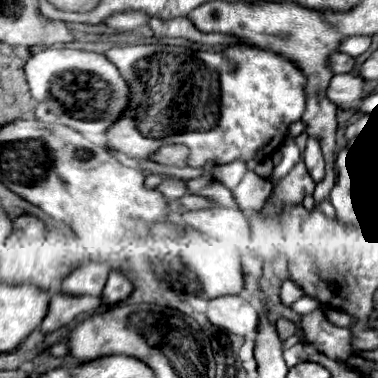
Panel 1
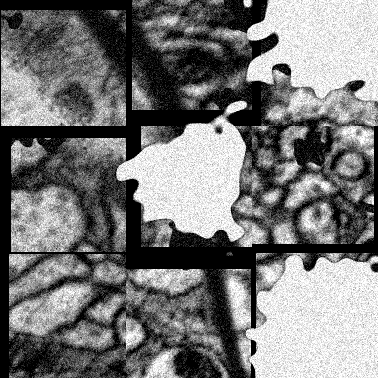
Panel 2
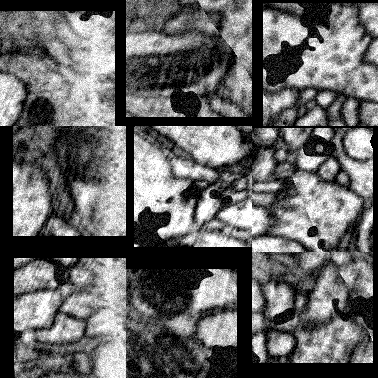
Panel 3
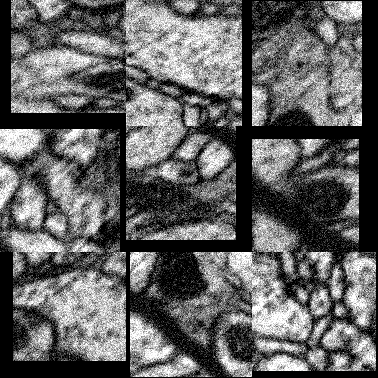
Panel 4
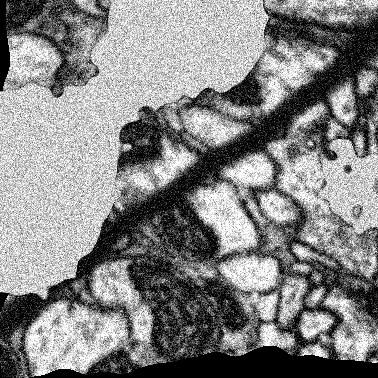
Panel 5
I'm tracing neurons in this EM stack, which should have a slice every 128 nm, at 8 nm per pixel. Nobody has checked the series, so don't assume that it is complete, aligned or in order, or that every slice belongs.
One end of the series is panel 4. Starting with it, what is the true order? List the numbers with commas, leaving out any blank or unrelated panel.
4, 2, 3, 5, 1

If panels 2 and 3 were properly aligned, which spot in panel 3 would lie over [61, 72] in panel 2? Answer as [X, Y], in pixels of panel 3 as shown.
[46, 85]

